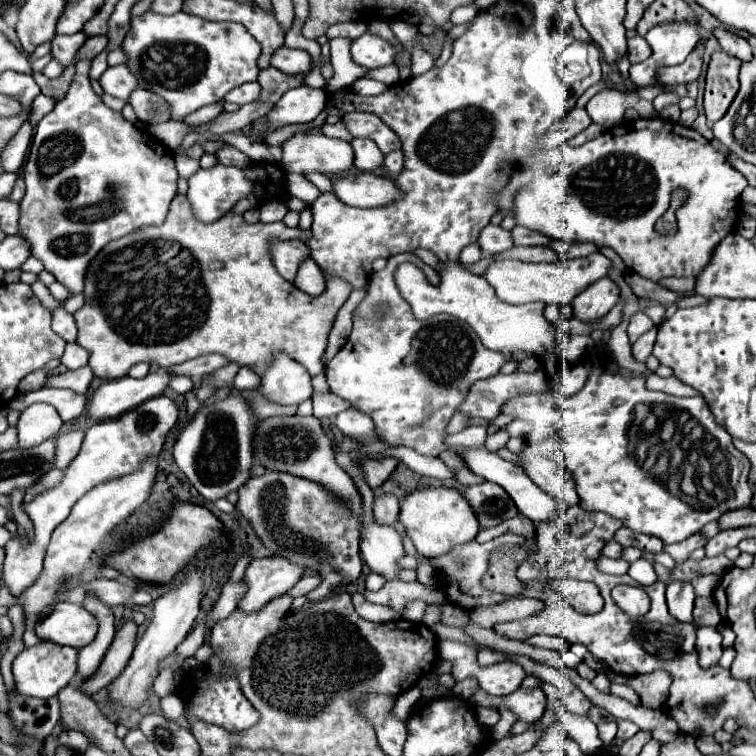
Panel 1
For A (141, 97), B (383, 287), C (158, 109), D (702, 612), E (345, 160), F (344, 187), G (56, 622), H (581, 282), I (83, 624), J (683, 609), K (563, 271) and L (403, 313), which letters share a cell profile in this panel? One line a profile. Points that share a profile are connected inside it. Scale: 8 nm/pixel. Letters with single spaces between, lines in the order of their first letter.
A C
B L
D
E
F
G I
H K
J

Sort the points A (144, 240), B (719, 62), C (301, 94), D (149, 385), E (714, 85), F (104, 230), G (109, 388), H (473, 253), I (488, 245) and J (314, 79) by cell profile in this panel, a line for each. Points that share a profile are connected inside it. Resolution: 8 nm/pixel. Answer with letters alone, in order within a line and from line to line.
A
B E
C
D G
F
H
I
J

